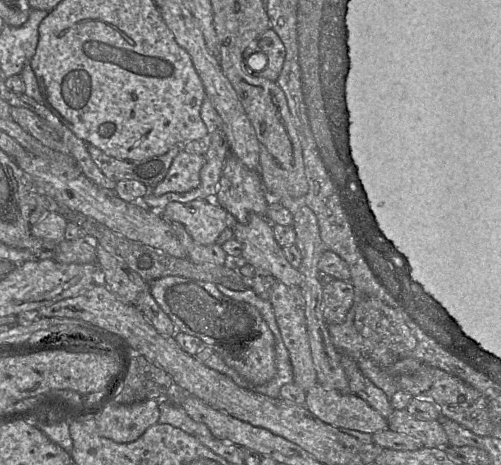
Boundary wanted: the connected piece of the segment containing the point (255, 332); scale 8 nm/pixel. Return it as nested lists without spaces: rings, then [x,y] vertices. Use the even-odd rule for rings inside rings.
[[[167,276],[150,284],[150,292],[161,309],[170,317],[178,331],[198,337],[213,348],[223,361],[255,385],[269,382],[276,374],[275,339],[267,322],[252,305],[223,295],[215,284],[180,276]]]

